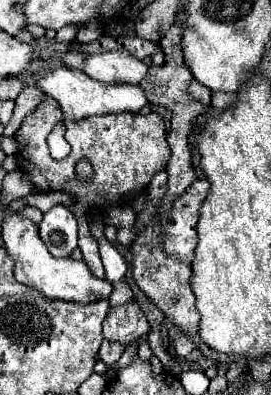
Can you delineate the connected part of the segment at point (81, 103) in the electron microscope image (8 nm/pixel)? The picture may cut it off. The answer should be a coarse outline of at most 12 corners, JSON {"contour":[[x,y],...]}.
{"contour":[[57,67],[37,79],[65,119],[137,113],[137,85],[109,85]]}

